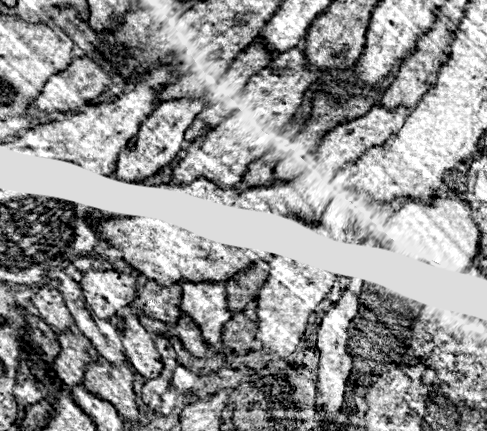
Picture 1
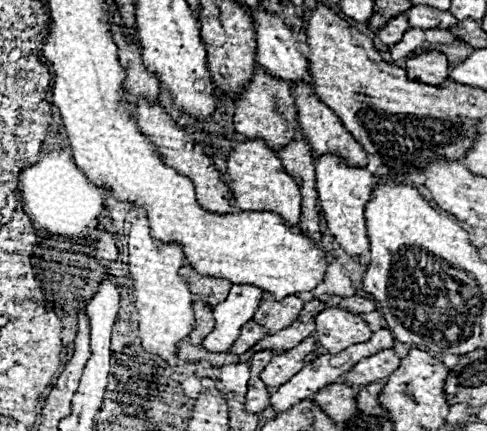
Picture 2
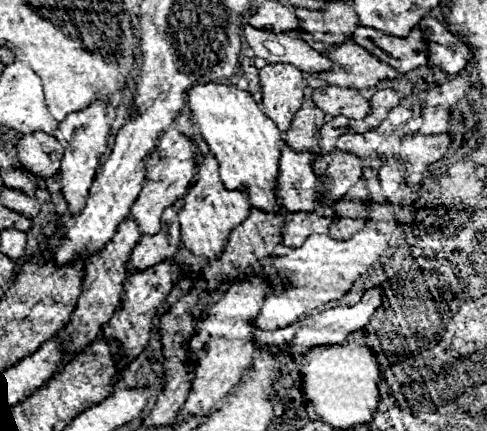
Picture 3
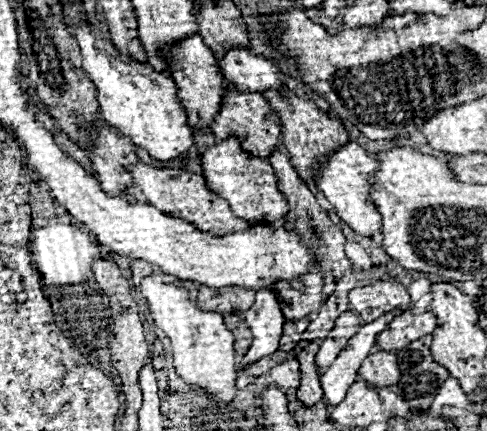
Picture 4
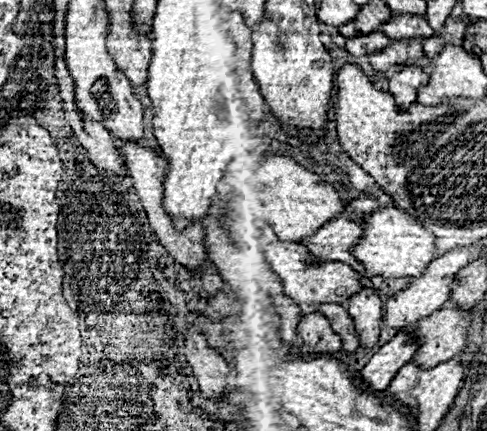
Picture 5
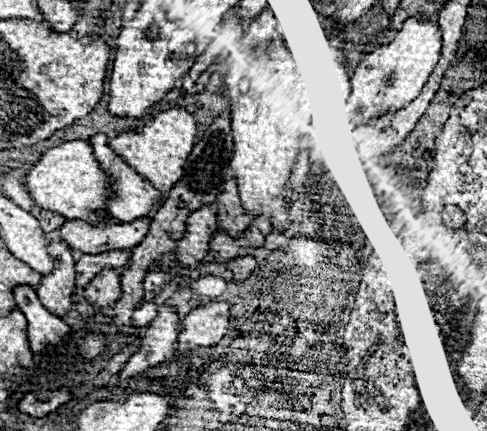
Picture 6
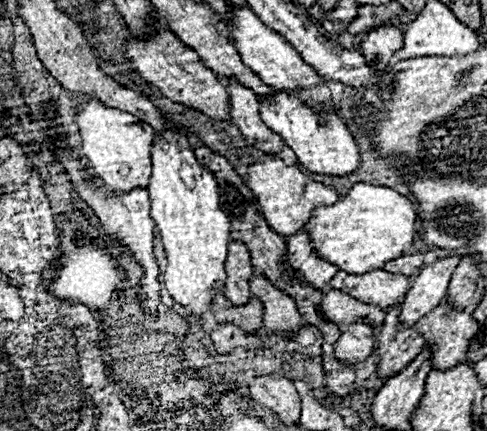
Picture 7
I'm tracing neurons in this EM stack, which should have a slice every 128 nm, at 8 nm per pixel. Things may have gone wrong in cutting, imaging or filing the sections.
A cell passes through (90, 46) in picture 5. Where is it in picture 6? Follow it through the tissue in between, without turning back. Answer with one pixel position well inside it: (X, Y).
(389, 77)

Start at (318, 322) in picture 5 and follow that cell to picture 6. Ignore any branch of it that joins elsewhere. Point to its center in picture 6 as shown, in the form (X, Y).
(104, 291)

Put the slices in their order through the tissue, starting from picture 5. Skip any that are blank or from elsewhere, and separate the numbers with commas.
5, 6, 7, 3, 1, 2, 4

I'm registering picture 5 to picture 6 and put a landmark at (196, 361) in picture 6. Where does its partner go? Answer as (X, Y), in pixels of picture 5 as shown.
(220, 421)

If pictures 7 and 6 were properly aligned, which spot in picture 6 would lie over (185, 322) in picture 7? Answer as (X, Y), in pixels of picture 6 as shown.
(285, 265)

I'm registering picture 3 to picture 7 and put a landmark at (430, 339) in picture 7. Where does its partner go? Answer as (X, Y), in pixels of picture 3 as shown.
(317, 30)

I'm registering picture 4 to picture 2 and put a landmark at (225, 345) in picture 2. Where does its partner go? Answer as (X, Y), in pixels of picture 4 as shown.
(268, 344)

